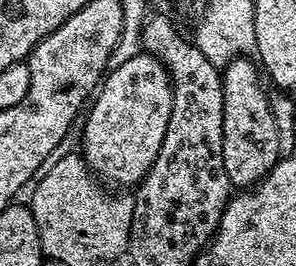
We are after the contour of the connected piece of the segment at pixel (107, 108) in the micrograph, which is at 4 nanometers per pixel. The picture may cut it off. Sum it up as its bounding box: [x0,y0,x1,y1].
[81,54,171,185]

